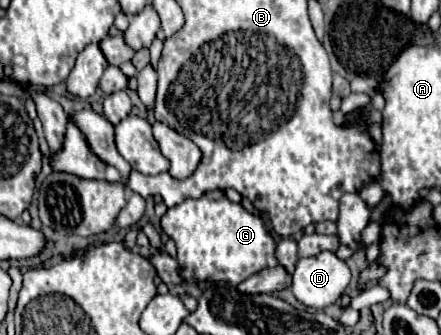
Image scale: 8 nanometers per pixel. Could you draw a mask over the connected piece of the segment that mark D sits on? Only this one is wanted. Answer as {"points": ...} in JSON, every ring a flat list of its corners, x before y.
{"points":[[320,252,318,256,298,260,292,292,304,306,326,308,342,296,348,284,350,270,346,262,338,260,334,252]]}

